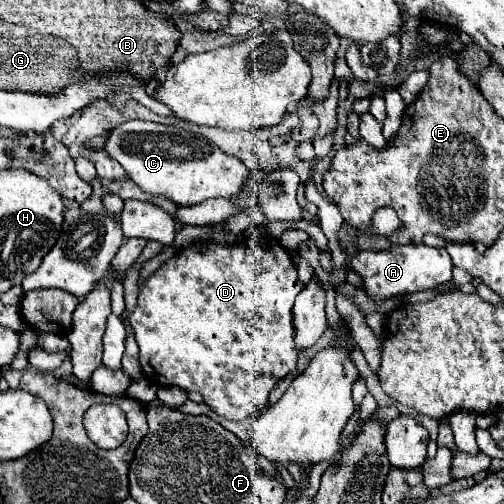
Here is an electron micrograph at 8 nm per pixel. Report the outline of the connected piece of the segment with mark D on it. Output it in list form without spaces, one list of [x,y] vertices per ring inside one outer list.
[[[260,235],[260,243],[248,241],[236,247],[228,247],[228,245],[218,245],[212,241],[194,241],[192,245],[184,247],[182,251],[178,251],[172,259],[168,259],[166,263],[162,263],[142,285],[140,293],[138,293],[138,303],[134,307],[134,311],[130,313],[130,325],[136,333],[136,343],[140,347],[140,365],[142,365],[142,373],[152,379],[154,383],[162,385],[162,387],[180,387],[184,391],[196,391],[204,397],[204,403],[220,417],[230,419],[230,421],[242,421],[248,417],[254,417],[258,411],[262,411],[268,405],[268,395],[274,389],[274,385],[278,383],[278,379],[282,379],[286,373],[296,369],[298,363],[298,351],[294,345],[294,323],[292,323],[292,305],[296,295],[300,293],[300,289],[304,287],[304,283],[298,279],[298,271],[294,265],[292,255],[280,245],[280,241],[272,235]]]

